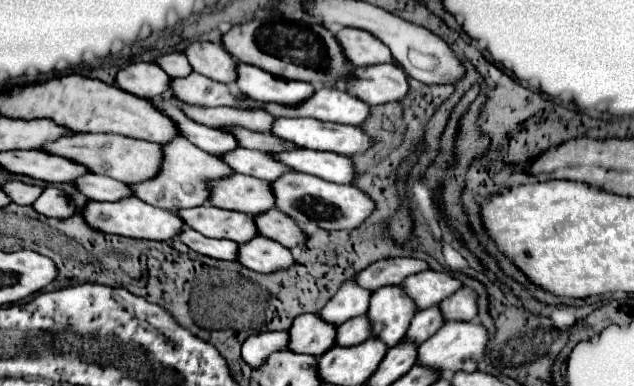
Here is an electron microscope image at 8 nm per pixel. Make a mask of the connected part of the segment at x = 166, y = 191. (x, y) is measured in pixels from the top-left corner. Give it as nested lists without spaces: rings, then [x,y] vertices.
[[[186,138],[172,140],[170,144],[166,144],[164,156],[166,156],[166,160],[164,160],[162,172],[152,180],[132,184],[132,190],[140,200],[144,200],[156,208],[170,210],[170,212],[184,210],[186,206],[194,208],[194,206],[208,204],[208,200],[212,196],[212,186],[208,182],[222,180],[222,178],[234,174],[232,168],[226,166],[224,160],[220,160],[218,156],[210,156],[208,152],[202,152],[198,146],[190,144]]]

